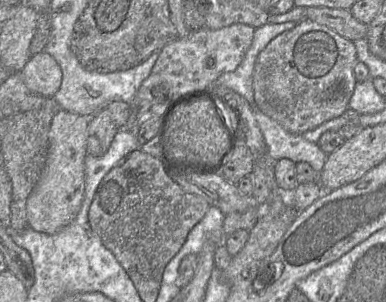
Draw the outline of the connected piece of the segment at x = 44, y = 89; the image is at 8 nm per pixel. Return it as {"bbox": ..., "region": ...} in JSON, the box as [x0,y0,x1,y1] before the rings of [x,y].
{"bbox":[21,51,62,98],"region":[[[46,51],[30,57],[21,71],[26,87],[33,93],[52,98],[62,82],[62,70]]]}

